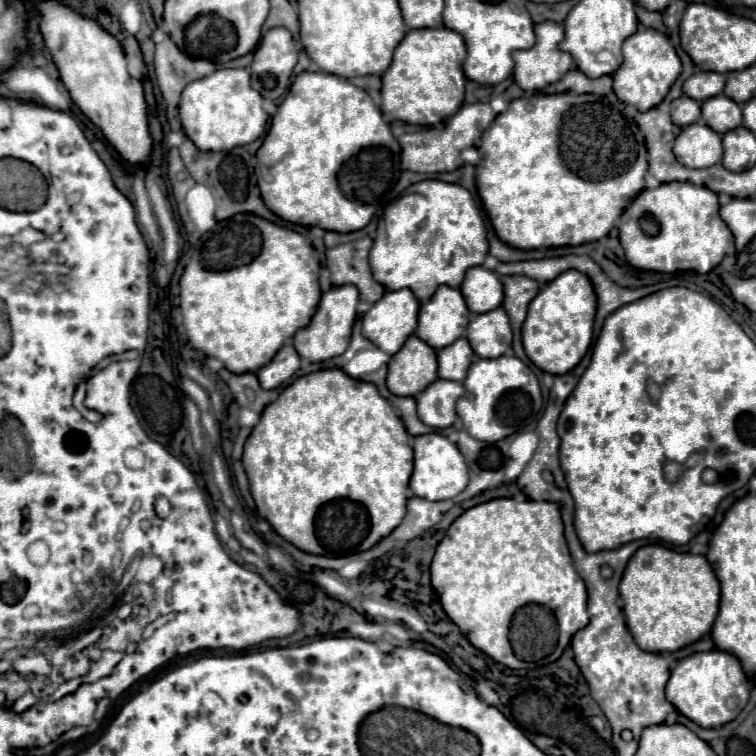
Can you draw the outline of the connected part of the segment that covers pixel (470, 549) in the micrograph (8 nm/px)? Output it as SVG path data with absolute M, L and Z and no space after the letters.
M520 488L511 498L492 499L460 515L448 527L446 537L438 543L430 571L432 571L432 587L438 591L446 615L460 627L460 631L476 649L480 649L482 653L486 653L488 657L510 669L520 669L518 659L540 661L552 653L554 639L558 637L556 623L552 623L552 611L558 619L558 627L564 637L564 647L570 643L570 637L578 629L588 625L586 585L572 565L568 545L564 539L560 509L556 503L528 499Z

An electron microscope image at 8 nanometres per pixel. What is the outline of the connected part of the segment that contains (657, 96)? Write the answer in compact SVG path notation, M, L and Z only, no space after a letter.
M640 29L624 41L622 53L624 53L624 63L612 75L616 97L622 103L634 105L638 111L648 111L656 107L668 95L672 83L678 79L682 71L682 63L670 39L656 29Z

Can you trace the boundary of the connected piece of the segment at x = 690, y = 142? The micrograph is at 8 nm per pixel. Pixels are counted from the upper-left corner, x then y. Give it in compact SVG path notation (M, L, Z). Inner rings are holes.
M692 123L676 137L674 153L684 167L712 167L722 159L722 137L716 131L710 131L704 123Z

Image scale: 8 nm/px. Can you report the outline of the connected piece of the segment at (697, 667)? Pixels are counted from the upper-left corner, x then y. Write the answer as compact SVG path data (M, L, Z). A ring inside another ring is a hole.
M706 651L694 653L682 659L674 669L666 685L666 699L690 721L704 729L720 727L738 717L738 713L748 703L750 683L746 675L742 675L742 667L738 667L738 659L734 655L726 655L726 651Z

